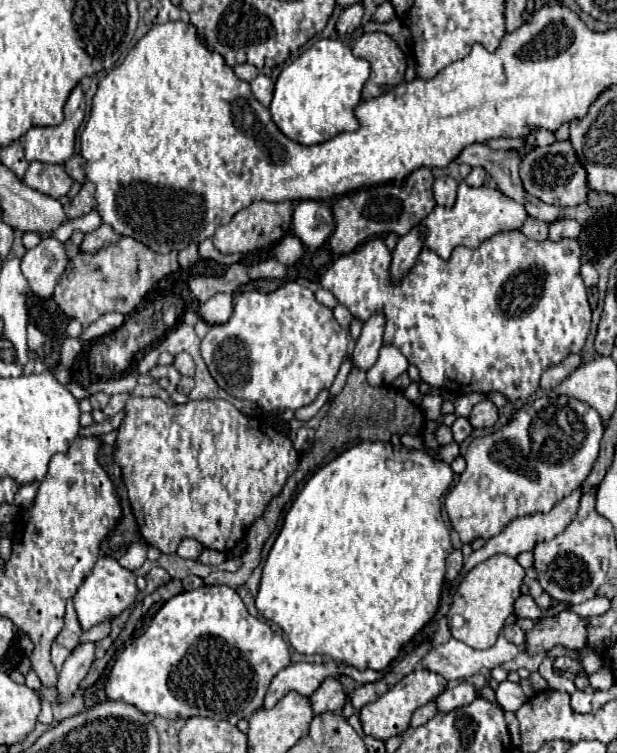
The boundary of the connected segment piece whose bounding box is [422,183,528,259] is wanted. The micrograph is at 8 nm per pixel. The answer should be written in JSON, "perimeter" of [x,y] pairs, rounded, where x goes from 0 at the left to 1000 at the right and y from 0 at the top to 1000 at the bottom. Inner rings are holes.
{"perimeter":[[[755,243],[742,246],[742,264],[733,278],[726,275],[707,275],[684,296],[690,299],[690,312],[687,312],[687,328],[707,333],[716,344],[726,344],[733,331],[742,325],[771,331],[781,320],[820,309],[820,307],[843,307],[849,293],[856,291],[856,283],[846,270],[836,270],[833,264],[820,262],[807,251],[794,248],[759,248]]]}

